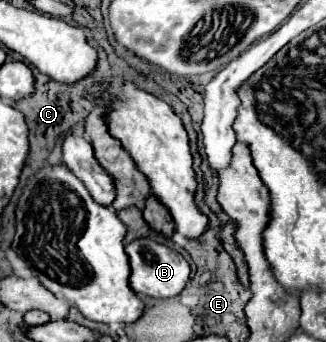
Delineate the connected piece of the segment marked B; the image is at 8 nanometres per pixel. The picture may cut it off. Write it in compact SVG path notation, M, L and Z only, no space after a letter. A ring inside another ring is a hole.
M134 239L124 249L130 259L130 267L132 267L130 287L134 289L134 293L146 295L146 297L160 297L160 299L176 297L182 293L188 281L188 275L190 275L190 265L180 253L152 239Z

